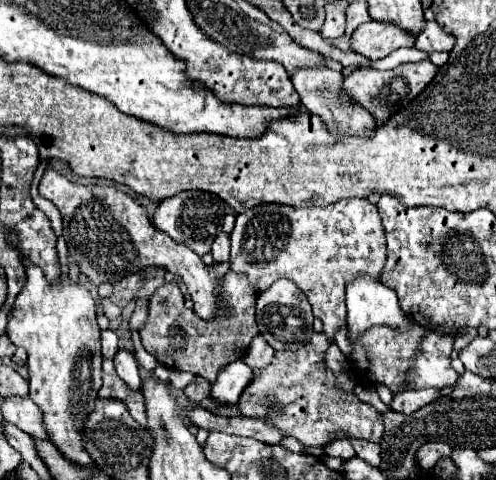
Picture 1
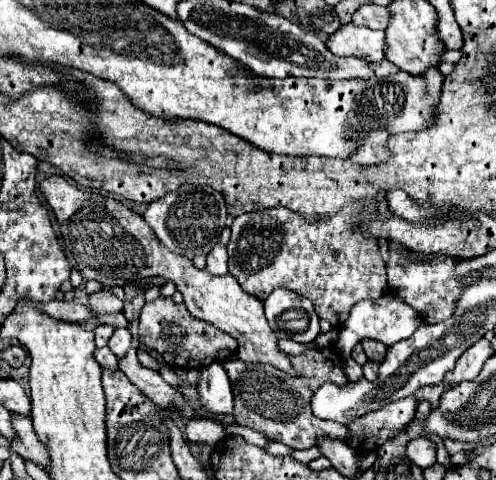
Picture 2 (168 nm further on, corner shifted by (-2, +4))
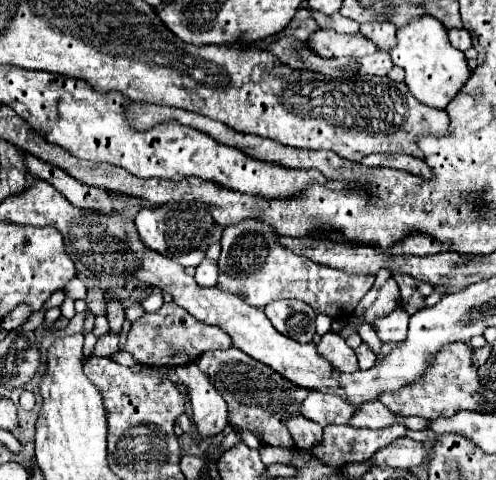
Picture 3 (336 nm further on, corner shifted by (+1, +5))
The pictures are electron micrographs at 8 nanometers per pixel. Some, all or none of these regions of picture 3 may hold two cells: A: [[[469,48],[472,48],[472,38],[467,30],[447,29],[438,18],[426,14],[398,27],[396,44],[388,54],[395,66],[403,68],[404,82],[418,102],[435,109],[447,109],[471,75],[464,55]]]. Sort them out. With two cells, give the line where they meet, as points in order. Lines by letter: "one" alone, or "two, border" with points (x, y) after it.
A: two, border (448, 29), (449, 42), (463, 52)

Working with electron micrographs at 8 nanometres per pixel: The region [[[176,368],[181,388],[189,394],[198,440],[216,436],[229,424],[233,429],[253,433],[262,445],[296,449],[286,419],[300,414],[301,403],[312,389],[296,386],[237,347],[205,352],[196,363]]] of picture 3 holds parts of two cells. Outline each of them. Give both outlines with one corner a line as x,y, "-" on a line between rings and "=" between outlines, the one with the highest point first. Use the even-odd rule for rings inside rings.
237,347
203,353
196,361
210,381
216,386
228,408
228,424
233,429
253,433
262,445
296,449
286,419
300,414
301,403
312,389
296,386
272,370
268,365
254,360
=
197,363
191,365
178,366
175,372
179,376
184,392
188,393
190,404
193,409
192,421
196,428
197,439
204,437
214,437
225,429
228,425
228,408
225,399
222,398
216,386
210,381
210,378
204,371
199,369

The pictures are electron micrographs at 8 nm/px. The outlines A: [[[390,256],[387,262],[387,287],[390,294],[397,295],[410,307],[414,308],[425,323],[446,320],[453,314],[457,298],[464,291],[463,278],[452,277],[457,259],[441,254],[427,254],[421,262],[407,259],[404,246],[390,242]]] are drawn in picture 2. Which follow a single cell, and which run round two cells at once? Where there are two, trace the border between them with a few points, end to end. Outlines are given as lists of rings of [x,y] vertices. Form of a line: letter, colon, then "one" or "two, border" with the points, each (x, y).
A: one

